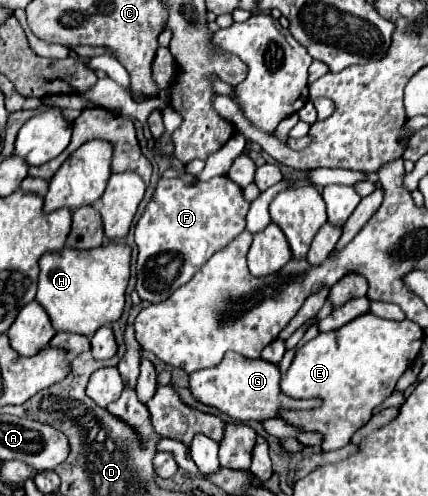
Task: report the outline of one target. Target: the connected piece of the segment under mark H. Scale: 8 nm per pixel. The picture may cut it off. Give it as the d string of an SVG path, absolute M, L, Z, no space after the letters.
M106 241L100 249L92 249L92 251L76 251L76 249L64 247L62 251L46 253L40 259L36 301L44 307L44 311L48 313L52 321L52 327L58 333L68 331L68 333L90 337L100 327L120 319L122 309L124 309L124 293L126 293L128 279L130 279L130 247L120 245L120 243L110 243L110 241Z

